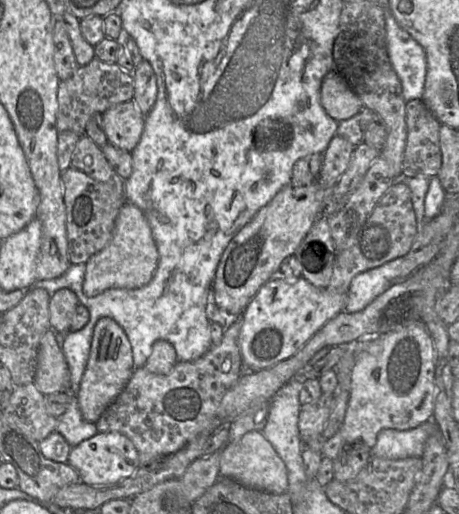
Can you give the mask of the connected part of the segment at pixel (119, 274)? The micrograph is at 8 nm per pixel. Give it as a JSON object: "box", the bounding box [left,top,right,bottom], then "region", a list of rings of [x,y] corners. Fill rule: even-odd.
{"box":[83,201,158,297],"region":[[[126,201],[116,218],[110,242],[85,263],[83,292],[94,297],[110,288],[141,288],[152,280],[158,261],[158,249],[145,213]]]}

